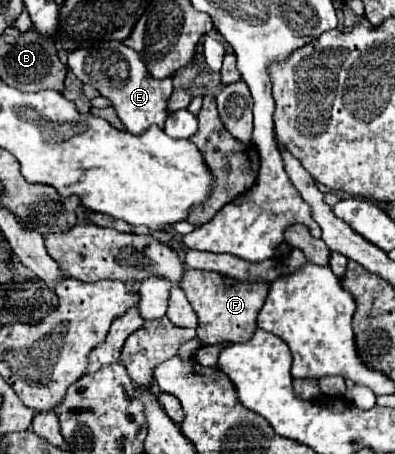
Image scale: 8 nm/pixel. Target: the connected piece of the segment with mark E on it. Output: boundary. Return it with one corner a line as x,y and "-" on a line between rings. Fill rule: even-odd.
108,41
104,47
100,49
74,49
68,53
68,69
82,81
82,83
90,83
98,89
100,95
112,99
114,109
118,113
118,117
122,119
122,123
126,125
126,129
134,135
140,135
142,131
146,131
150,125
158,125
164,127
166,119
168,119
168,99
172,95
172,79
154,79
142,59
138,57
136,51
132,51
130,47
126,47
120,41

